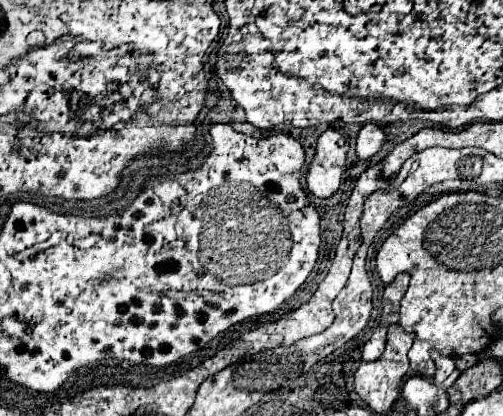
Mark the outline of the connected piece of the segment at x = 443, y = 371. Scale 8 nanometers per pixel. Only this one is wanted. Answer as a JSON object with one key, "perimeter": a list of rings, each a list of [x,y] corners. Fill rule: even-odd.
{"perimeter":[[[431,350],[431,358],[435,362],[435,376],[433,376],[433,380],[437,384],[443,384],[443,380],[455,370],[455,358],[453,356],[441,356],[435,350]]]}

